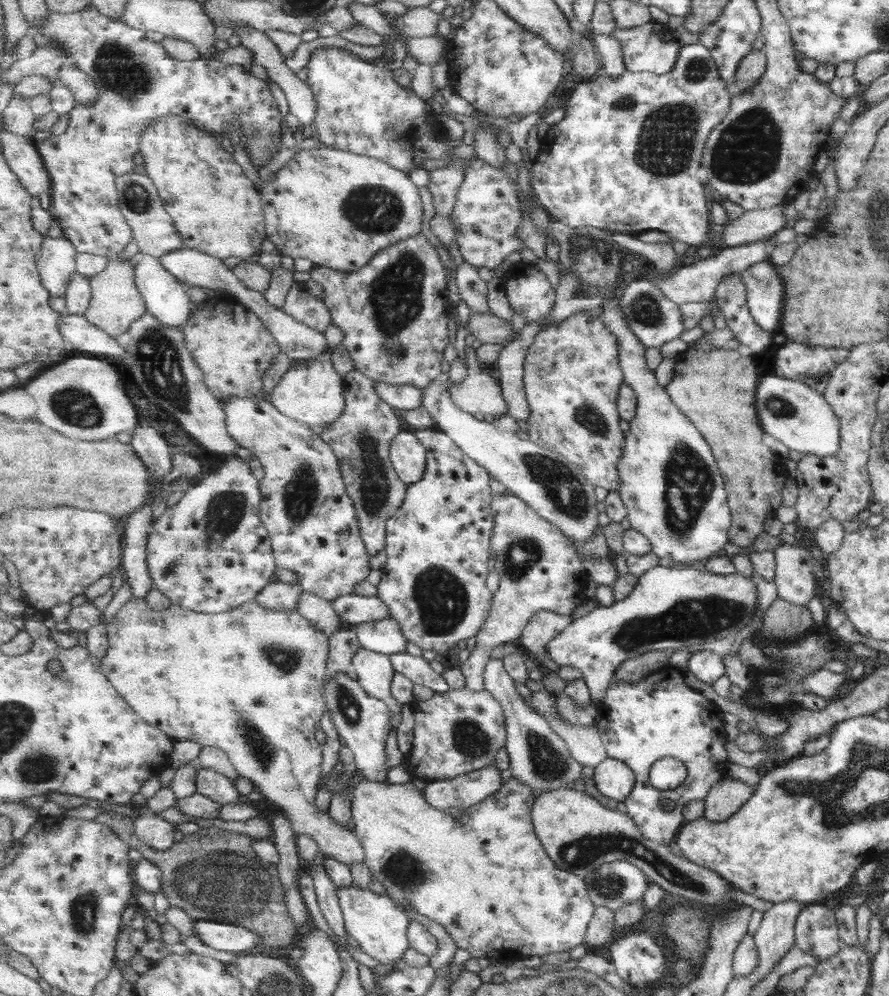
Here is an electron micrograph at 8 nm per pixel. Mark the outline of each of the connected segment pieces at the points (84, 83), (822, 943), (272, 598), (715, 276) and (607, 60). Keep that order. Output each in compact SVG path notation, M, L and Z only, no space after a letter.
M65 63L60 79L67 88L71 89L78 104L94 104L100 98L98 84L74 63Z
M811 903L799 911L794 922L794 945L814 959L825 961L842 946L834 911Z
M279 580L271 581L260 591L256 601L272 611L295 611L303 593L303 587L298 583L289 584Z
M765 239L745 243L744 245L717 247L713 256L699 259L693 266L677 268L673 270L673 273L661 274L661 279L657 280L655 284L678 305L688 302L712 301L715 287L722 276L727 273L740 274L744 269L749 269L751 265L767 260L768 250L773 247L770 242L771 239Z
M614 32L611 34L594 34L593 40L598 48L599 60L603 63L604 74L619 78L627 71L622 42L617 40Z

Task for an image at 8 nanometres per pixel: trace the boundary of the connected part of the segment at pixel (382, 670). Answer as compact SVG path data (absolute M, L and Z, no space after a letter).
M361 647L354 654L351 669L357 673L356 678L367 693L385 701L394 719L398 719L403 704L391 694L391 682L396 671L390 656Z

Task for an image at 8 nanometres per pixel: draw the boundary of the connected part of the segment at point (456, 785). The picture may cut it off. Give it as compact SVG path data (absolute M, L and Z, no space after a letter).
M491 765L452 779L427 781L424 795L445 813L462 813L494 795L503 786L501 770Z

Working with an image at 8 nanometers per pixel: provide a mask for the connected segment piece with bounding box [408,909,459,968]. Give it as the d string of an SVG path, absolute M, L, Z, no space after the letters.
M413 909L408 912L408 916L410 920L418 920L421 924L424 924L429 929L429 932L440 942L435 957L430 960L430 965L433 968L449 967L455 952L459 951L459 946L456 940L449 934L449 931L431 917L420 915Z

